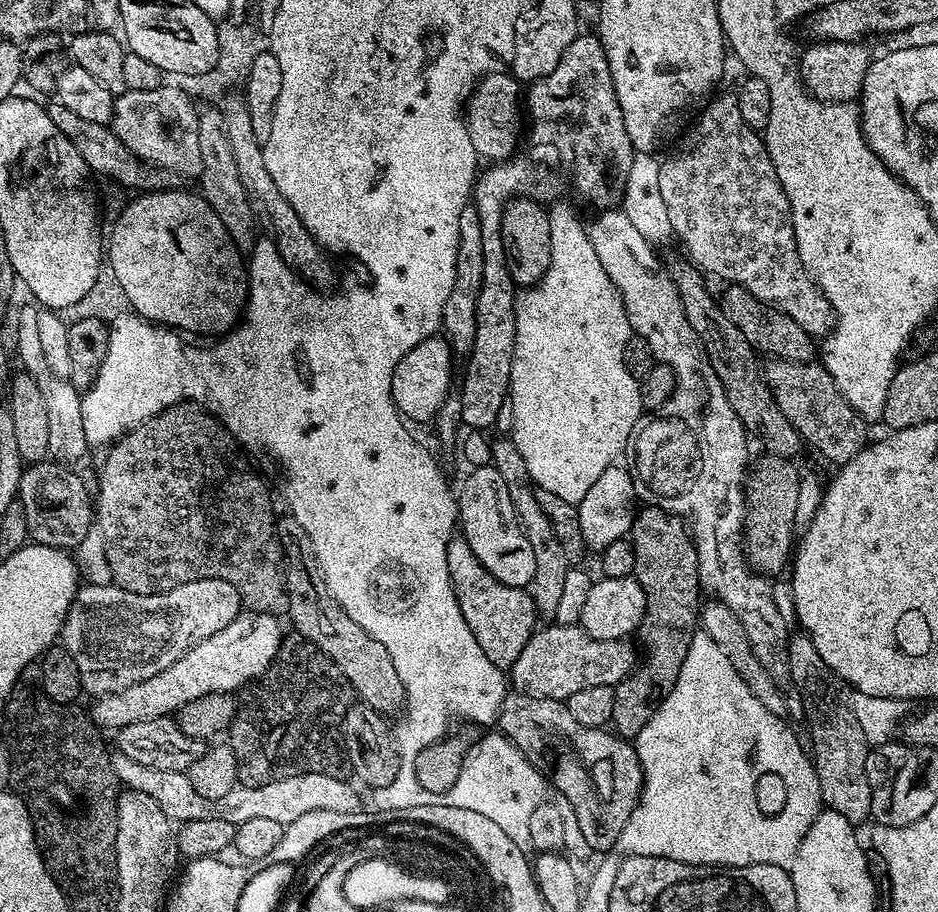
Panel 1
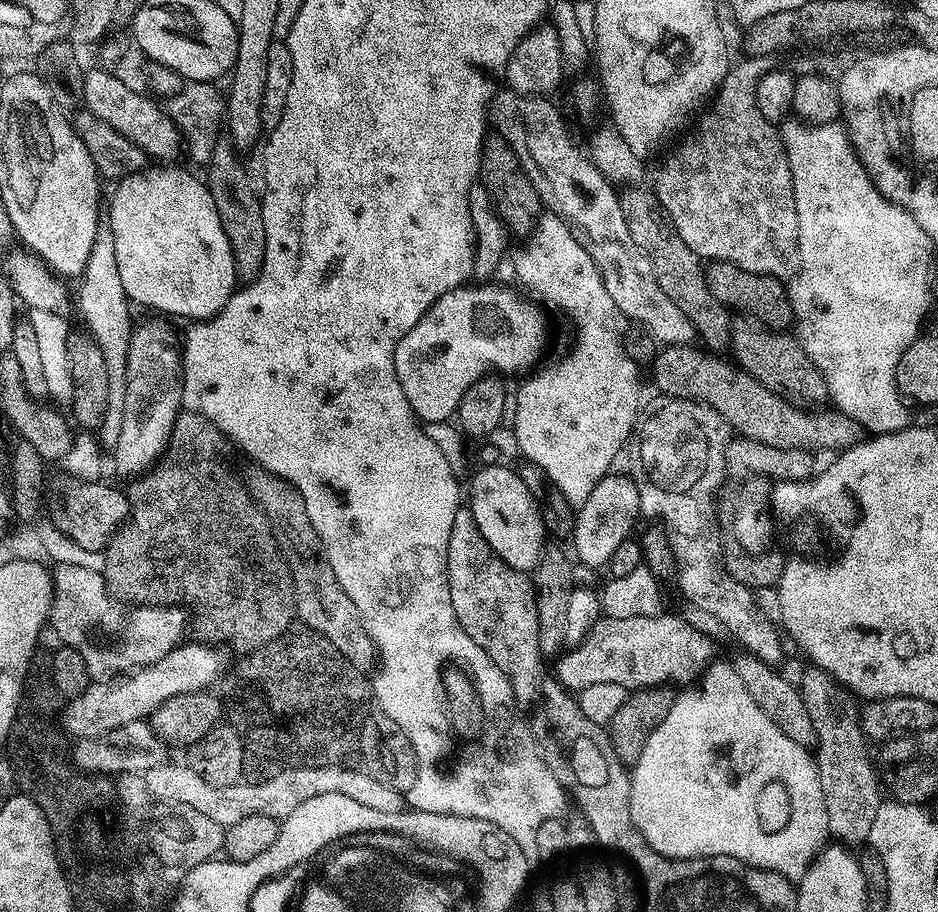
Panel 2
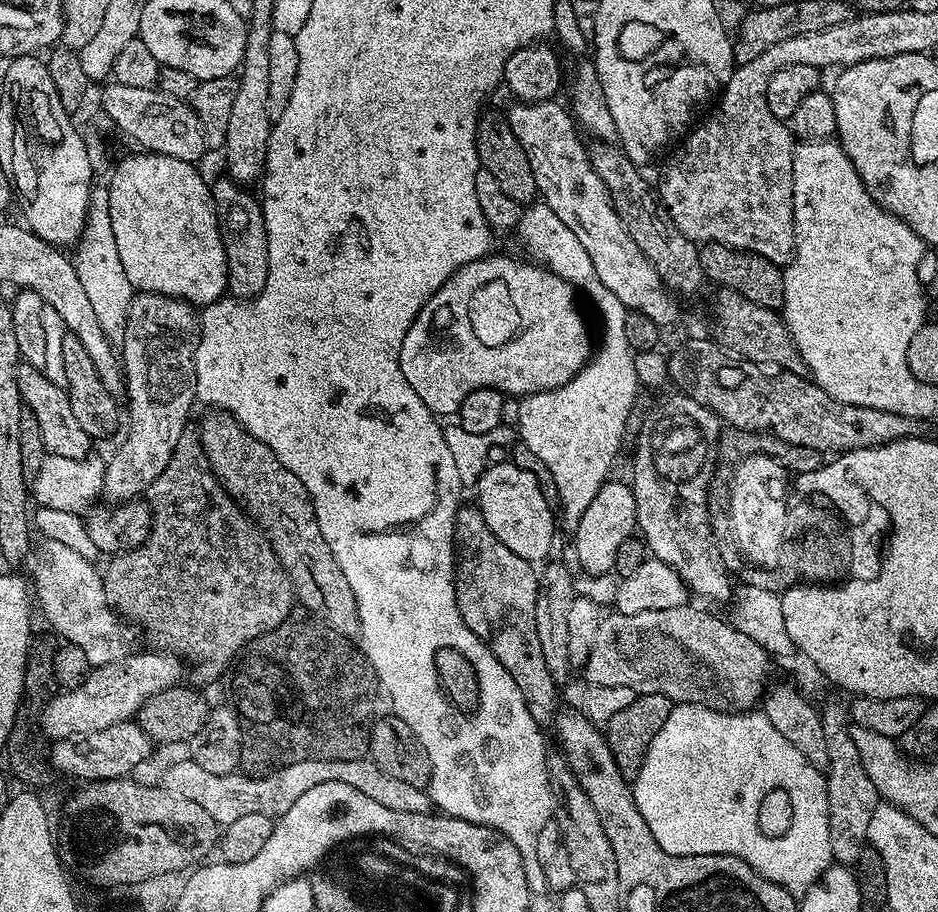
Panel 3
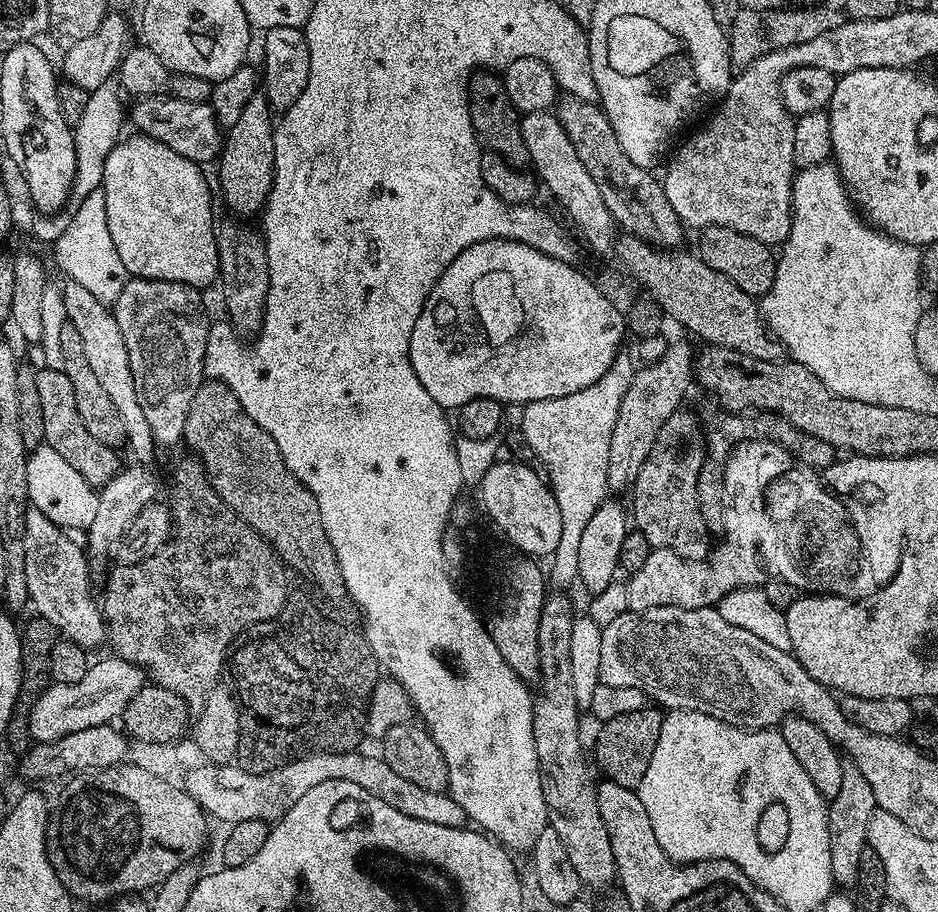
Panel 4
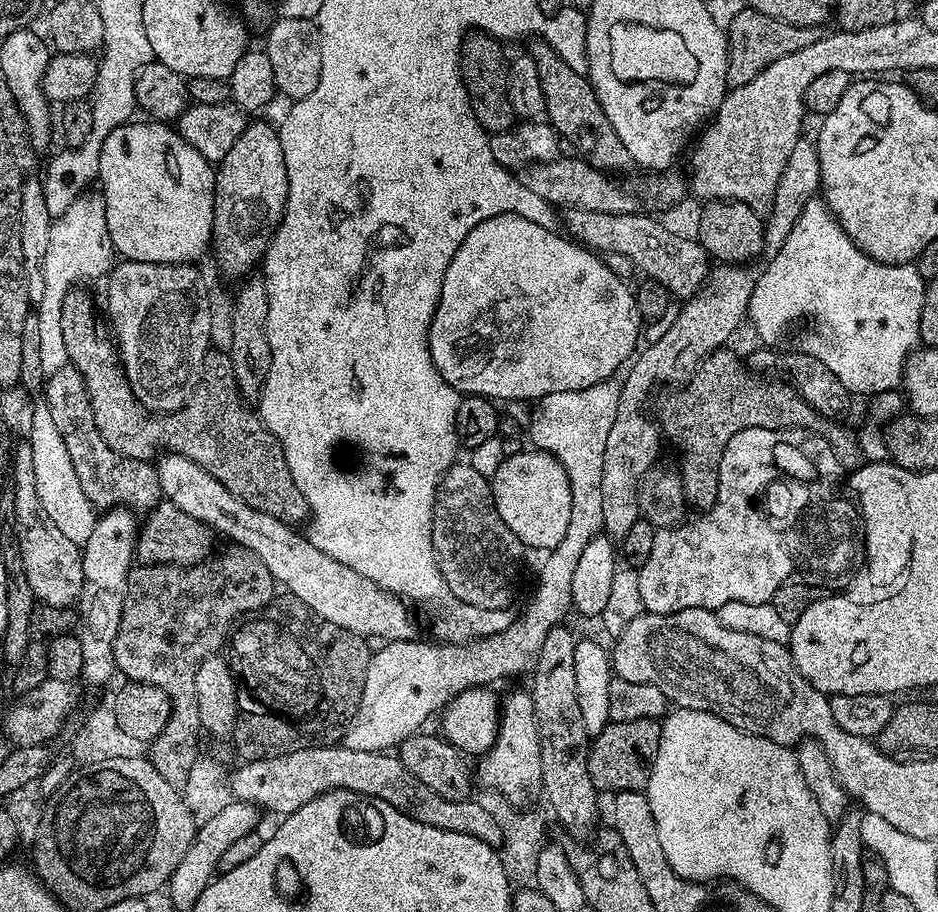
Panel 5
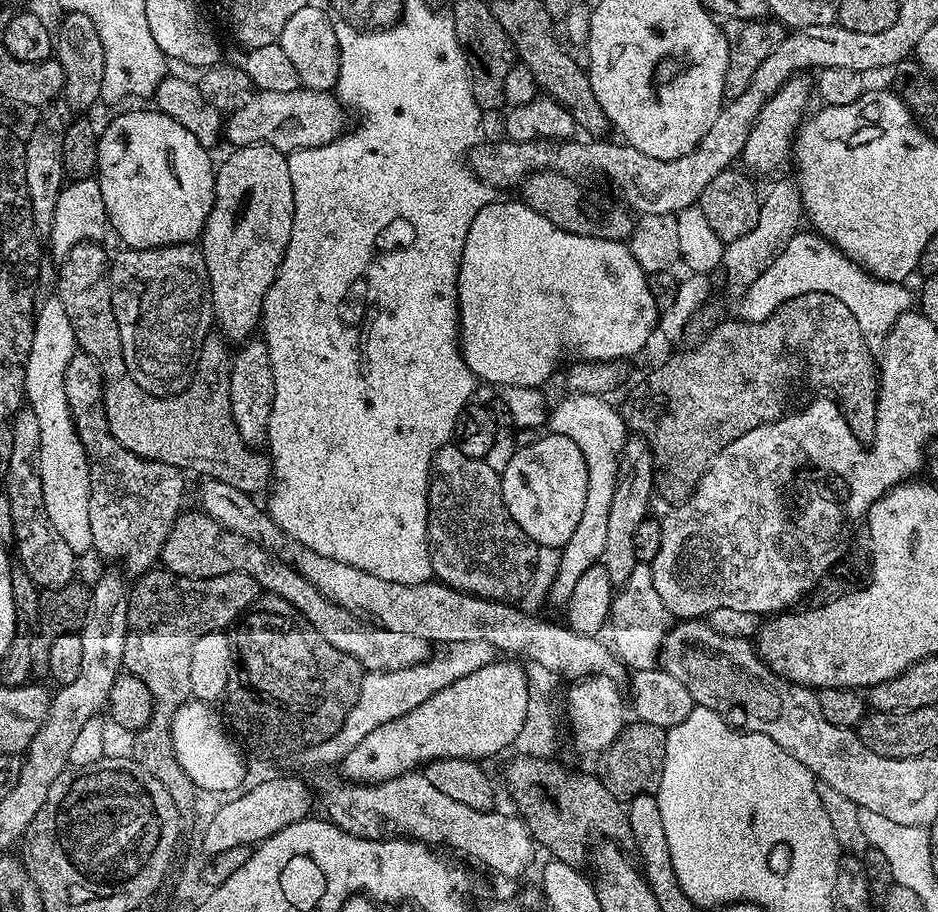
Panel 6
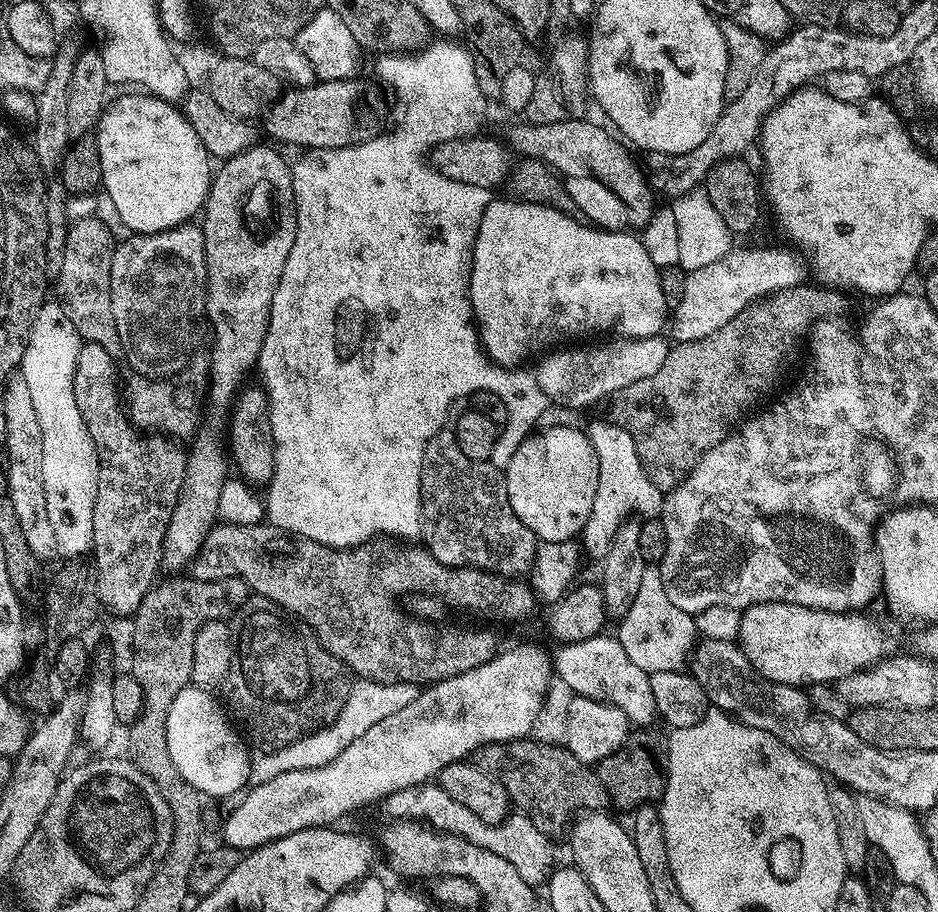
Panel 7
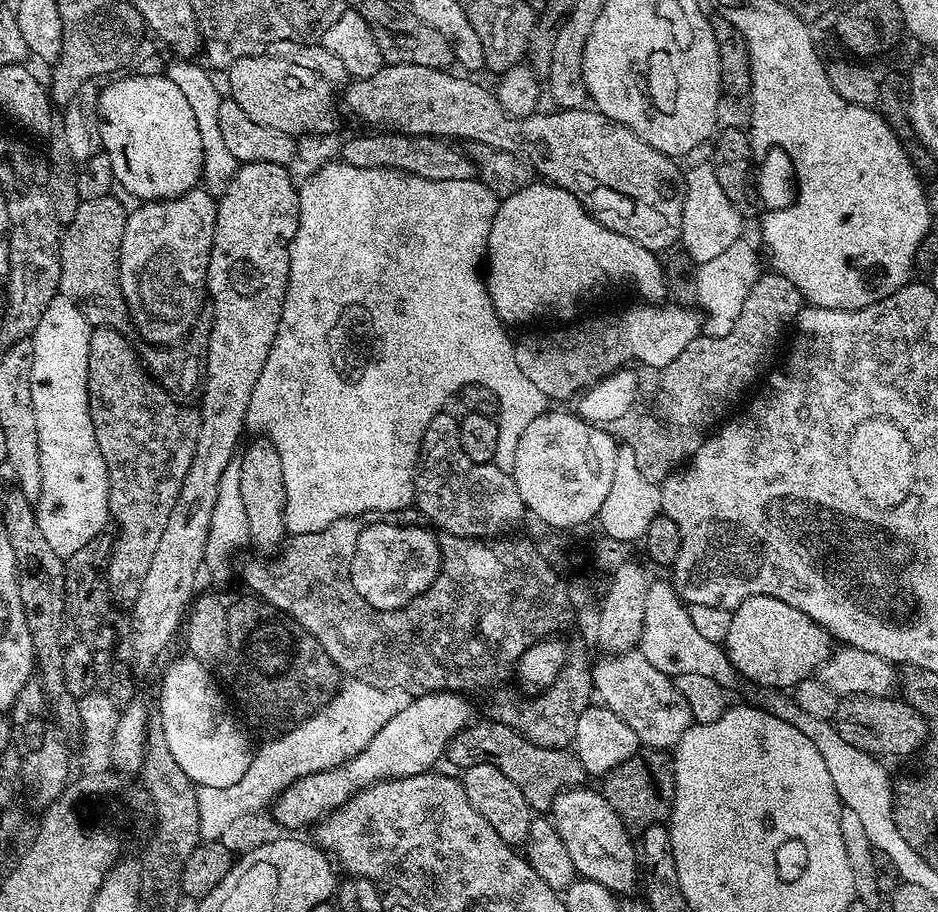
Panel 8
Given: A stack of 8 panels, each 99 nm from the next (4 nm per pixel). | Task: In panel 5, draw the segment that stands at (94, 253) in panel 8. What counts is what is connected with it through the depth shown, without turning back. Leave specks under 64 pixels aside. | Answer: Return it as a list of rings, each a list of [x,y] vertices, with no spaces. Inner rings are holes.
[[[80,286],[73,287],[62,302],[62,342],[66,342],[68,363],[82,374],[86,382],[86,394],[90,398],[90,410],[94,414],[94,426],[98,426],[98,434],[106,438],[106,446],[126,458],[147,461],[151,461],[161,450],[180,452],[182,458],[202,466],[206,474],[218,478],[218,482],[222,482],[222,486],[226,486],[230,494],[242,498],[246,506],[254,506],[254,510],[262,510],[262,514],[270,514],[287,524],[303,525],[310,516],[306,498],[302,490],[298,490],[294,474],[290,474],[290,466],[286,462],[280,439],[267,428],[253,409],[252,412],[248,409],[251,407],[238,390],[232,359],[227,352],[216,356],[216,360],[208,360],[207,372],[204,372],[204,380],[199,391],[196,391],[195,399],[191,399],[189,404],[183,404],[177,412],[153,414],[132,392],[113,341],[104,337],[104,332],[96,321],[96,304],[92,301],[91,294],[83,292],[82,289]]]

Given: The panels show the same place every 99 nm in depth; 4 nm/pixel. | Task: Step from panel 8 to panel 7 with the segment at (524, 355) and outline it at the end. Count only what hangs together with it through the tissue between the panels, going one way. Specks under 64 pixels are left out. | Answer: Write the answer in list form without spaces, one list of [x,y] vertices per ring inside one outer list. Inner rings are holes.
[[[638,336],[635,338],[608,338],[608,339],[616,339],[616,340],[608,340],[605,344],[588,344],[592,342],[580,342],[577,348],[564,348],[568,346],[560,346],[555,350],[549,351],[552,352],[548,357],[545,358],[544,361],[541,362],[537,368],[534,368],[534,375],[536,377],[536,381],[538,382],[538,386],[542,386],[542,390],[546,395],[548,395],[549,401],[553,405],[561,404],[564,408],[584,408],[587,404],[596,404],[599,400],[604,400],[607,396],[610,398],[615,397],[619,390],[622,389],[624,384],[628,384],[631,380],[640,379],[640,376],[646,376],[649,372],[654,372],[656,368],[661,368],[662,362],[666,362],[666,358],[668,357],[668,349],[670,347],[669,341],[660,336]]]

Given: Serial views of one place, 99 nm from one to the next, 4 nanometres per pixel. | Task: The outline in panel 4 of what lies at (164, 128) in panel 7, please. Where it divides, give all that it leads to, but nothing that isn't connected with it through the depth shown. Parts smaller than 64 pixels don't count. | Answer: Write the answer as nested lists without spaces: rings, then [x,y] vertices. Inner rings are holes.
[[[143,134],[121,139],[110,150],[102,185],[106,218],[115,249],[129,277],[182,282],[199,289],[219,277],[212,192],[200,184],[204,172],[190,158],[182,158],[170,146]]]

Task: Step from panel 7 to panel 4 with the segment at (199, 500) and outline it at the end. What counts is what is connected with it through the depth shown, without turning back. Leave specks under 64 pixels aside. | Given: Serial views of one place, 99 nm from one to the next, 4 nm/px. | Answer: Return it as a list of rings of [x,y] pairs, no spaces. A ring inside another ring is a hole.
[[[257,94],[246,102],[242,114],[238,114],[238,122],[227,129],[222,140],[218,157],[220,164],[220,192],[224,200],[233,208],[240,218],[252,218],[261,211],[268,202],[274,178],[274,109],[268,103],[268,97]]]

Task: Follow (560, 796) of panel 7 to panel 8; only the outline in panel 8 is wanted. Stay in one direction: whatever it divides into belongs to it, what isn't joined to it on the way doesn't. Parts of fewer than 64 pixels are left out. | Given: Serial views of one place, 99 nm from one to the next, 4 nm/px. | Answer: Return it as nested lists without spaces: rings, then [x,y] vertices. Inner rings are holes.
[[[491,718],[479,720],[463,728],[448,744],[446,760],[457,764],[457,769],[463,770],[482,763],[496,766],[510,778],[510,781],[521,788],[530,808],[540,814],[551,809],[554,798],[564,789],[575,788],[585,783],[586,773],[575,751],[568,748],[538,746],[497,720]]]

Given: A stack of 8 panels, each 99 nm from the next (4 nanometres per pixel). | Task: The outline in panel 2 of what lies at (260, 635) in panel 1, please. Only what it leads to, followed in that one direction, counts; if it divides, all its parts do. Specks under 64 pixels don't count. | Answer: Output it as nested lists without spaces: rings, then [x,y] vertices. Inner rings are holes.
[[[175,648],[158,662],[139,669],[131,674],[121,674],[103,682],[89,683],[88,689],[78,698],[67,701],[62,712],[62,728],[69,737],[101,736],[126,722],[148,720],[162,702],[186,694],[188,688],[198,688],[216,675],[219,661],[207,648]]]

